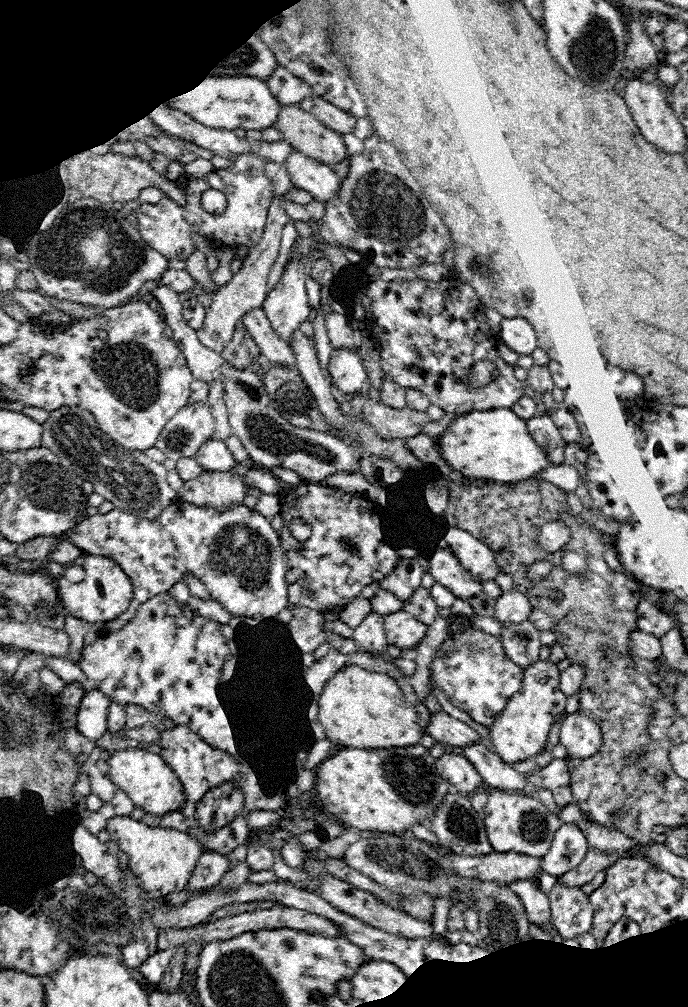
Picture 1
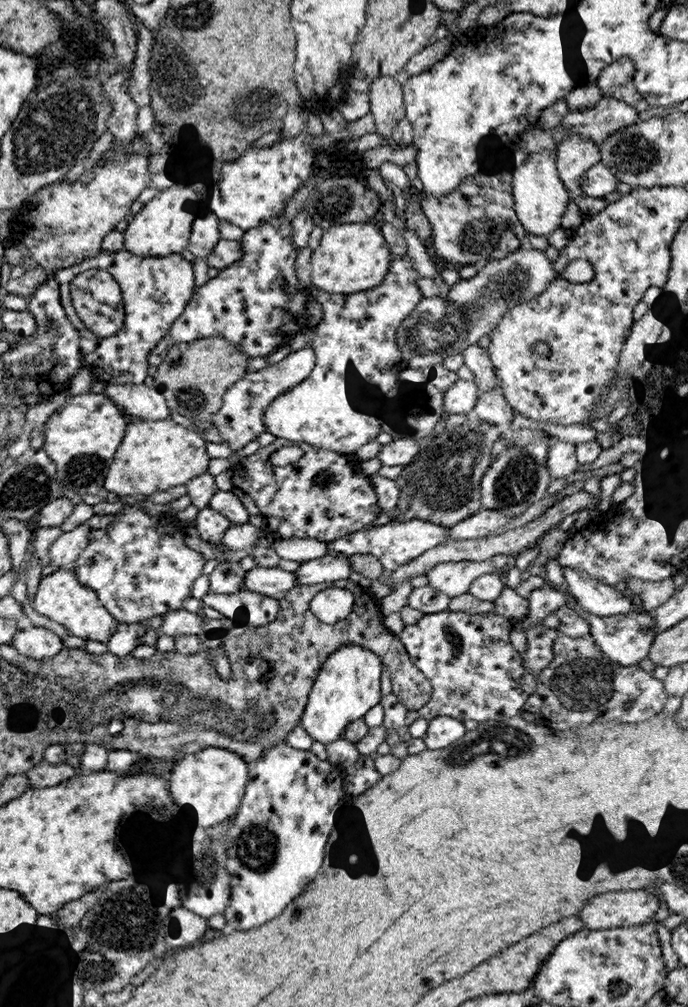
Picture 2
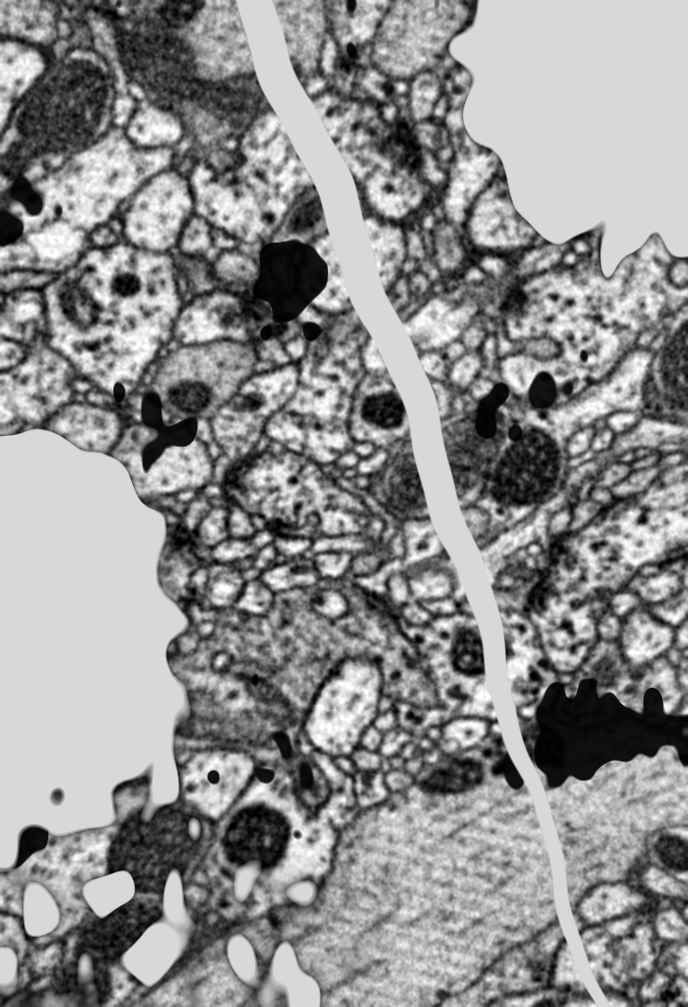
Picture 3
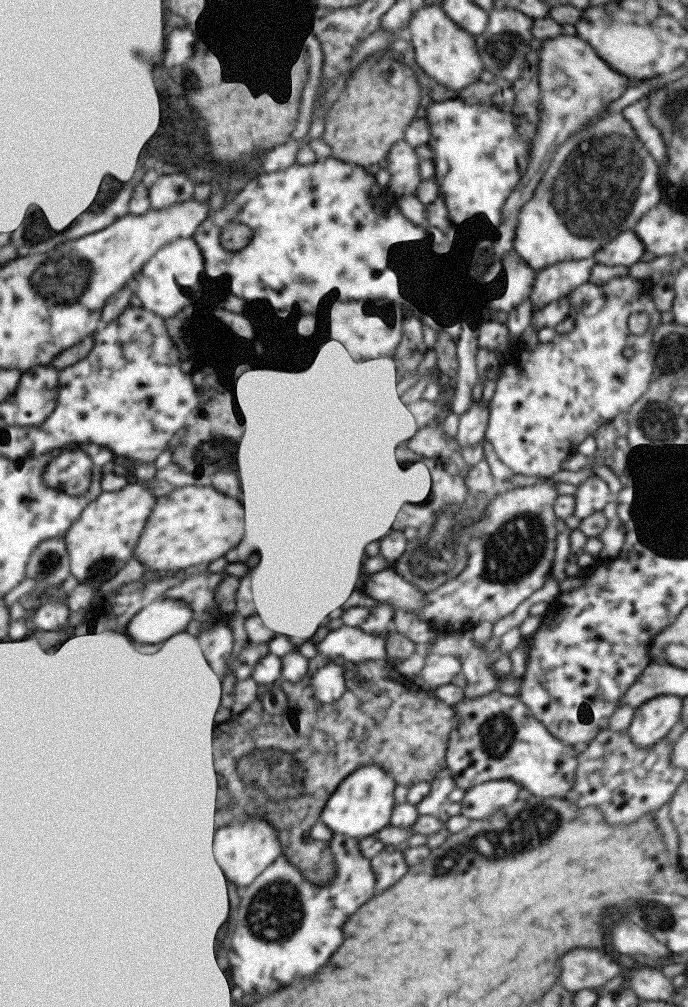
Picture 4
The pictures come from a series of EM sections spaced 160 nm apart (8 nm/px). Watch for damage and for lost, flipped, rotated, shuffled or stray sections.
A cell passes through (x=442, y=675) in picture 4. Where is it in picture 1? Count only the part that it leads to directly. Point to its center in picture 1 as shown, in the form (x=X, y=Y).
(x=347, y=372)

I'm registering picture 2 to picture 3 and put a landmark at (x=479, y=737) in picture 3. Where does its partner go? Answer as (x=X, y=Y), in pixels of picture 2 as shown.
(x=469, y=734)

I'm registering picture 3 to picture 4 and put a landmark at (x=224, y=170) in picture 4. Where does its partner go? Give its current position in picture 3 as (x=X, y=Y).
(x=224, y=93)

